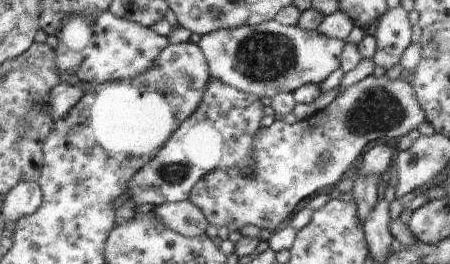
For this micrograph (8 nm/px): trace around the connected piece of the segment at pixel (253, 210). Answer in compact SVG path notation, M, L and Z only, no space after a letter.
M373 74L368 75L363 78L360 82L357 82L353 86L345 89L342 94L338 94L333 101L331 101L323 110L312 114L309 118L300 120L299 122L295 122L293 124L285 123L281 118L276 118L274 122L267 127L259 127L256 135L253 137L253 146L254 146L254 166L252 167L253 174L245 174L243 175L240 172L240 169L227 169L226 171L222 170L214 170L205 174L204 177L201 177L191 189L189 200L198 209L201 209L201 212L205 215L207 220L207 224L213 224L213 226L225 226L230 233L238 232L243 228L243 226L247 226L247 224L253 224L253 226L258 226L260 229L277 231L279 225L282 223L286 223L288 220L292 218L293 212L295 212L295 206L301 202L301 200L305 200L305 198L309 198L310 194L313 192L317 192L319 188L325 188L325 186L333 186L333 184L337 184L340 179L345 177L345 172L349 166L352 166L352 162L365 150L365 146L367 144L371 144L371 142L375 142L375 140L397 140L397 138L406 137L407 134L411 132L411 130L415 130L419 124L423 124L426 121L426 116L424 115L423 109L421 105L418 103L414 88L412 83L410 83L407 79L390 79L387 78L387 75L383 75L380 78L376 78Z

